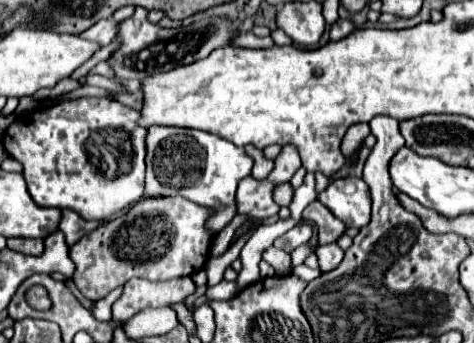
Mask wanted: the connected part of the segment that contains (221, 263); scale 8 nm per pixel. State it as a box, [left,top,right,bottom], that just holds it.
[205,233,251,287]

